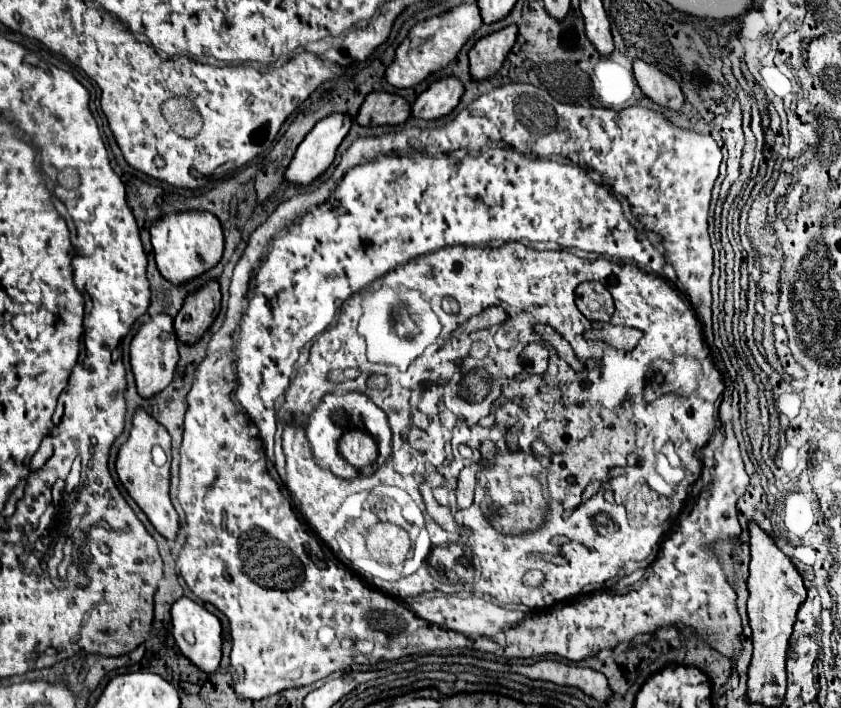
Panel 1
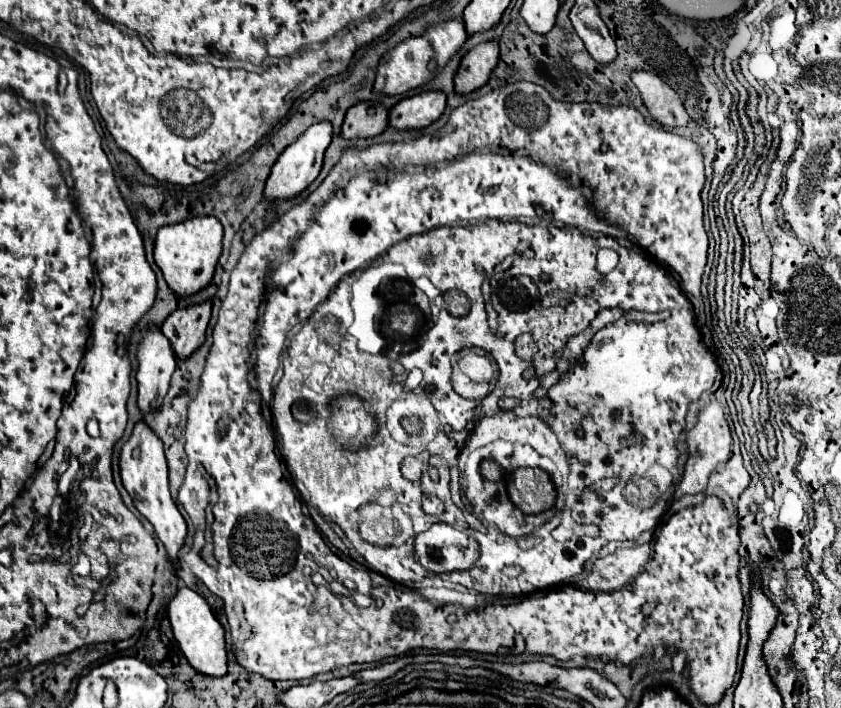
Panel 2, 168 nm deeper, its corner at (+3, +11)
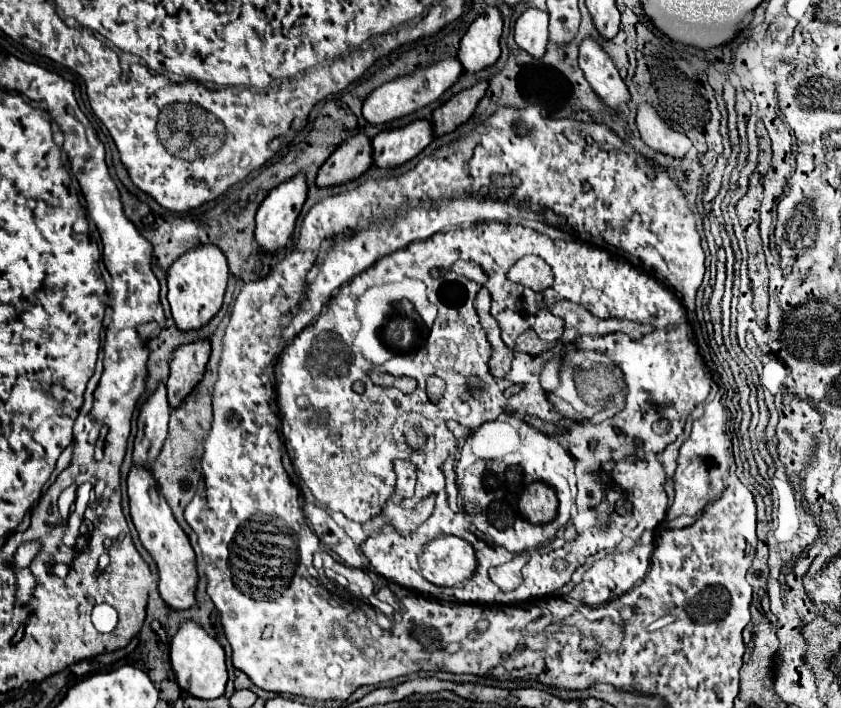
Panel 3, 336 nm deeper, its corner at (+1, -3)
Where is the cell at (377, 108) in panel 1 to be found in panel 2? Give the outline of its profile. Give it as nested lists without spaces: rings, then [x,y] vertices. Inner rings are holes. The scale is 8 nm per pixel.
[[[377,103],[353,105],[343,121],[339,135],[343,139],[369,139],[387,129],[387,109]]]

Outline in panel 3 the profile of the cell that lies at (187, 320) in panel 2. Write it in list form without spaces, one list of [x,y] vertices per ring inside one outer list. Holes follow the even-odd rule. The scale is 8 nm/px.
[[[199,339],[193,343],[179,345],[169,361],[169,379],[167,379],[167,391],[169,391],[169,405],[179,407],[187,393],[201,381],[205,365],[209,361],[211,345],[209,339]]]

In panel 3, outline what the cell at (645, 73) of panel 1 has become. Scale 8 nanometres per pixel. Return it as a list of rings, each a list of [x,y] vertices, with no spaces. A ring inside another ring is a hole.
[[[647,103],[637,107],[637,129],[649,147],[671,157],[685,157],[691,149],[689,137],[669,129],[661,115],[657,115],[657,111],[653,111]]]

